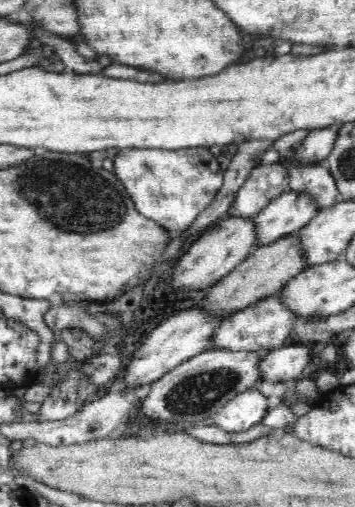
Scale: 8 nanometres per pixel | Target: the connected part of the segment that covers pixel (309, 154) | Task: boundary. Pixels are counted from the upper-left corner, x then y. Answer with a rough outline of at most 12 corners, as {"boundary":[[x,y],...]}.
{"boundary":[[339,126],[308,132],[295,152],[301,165],[325,162]]}

